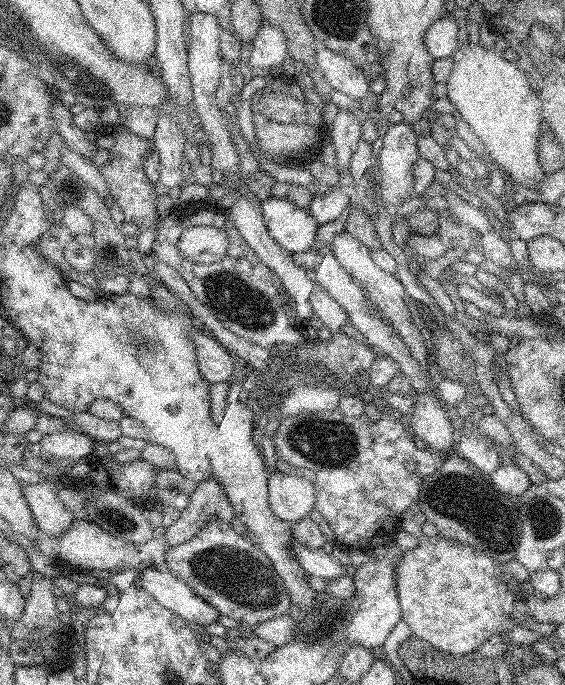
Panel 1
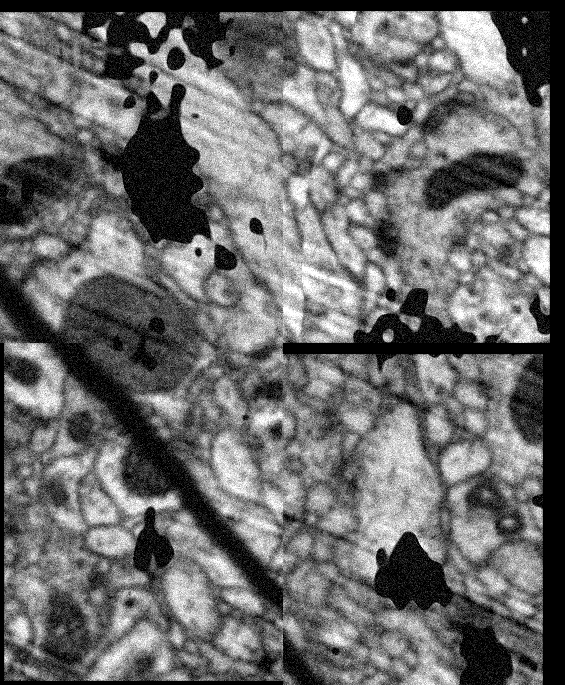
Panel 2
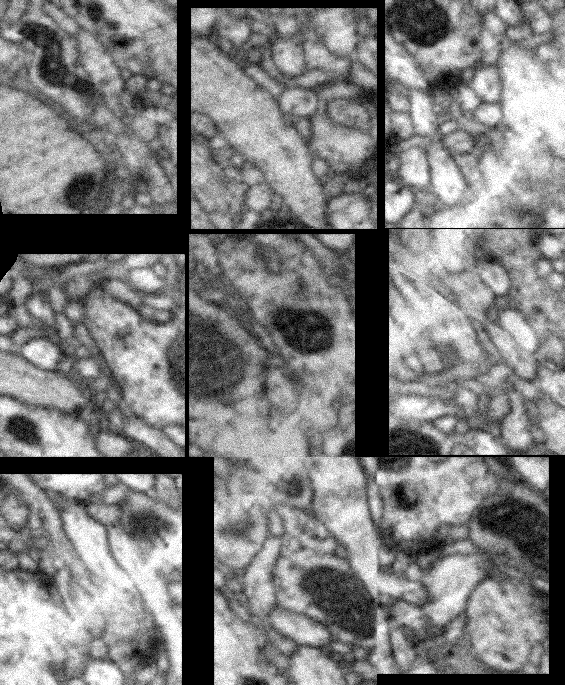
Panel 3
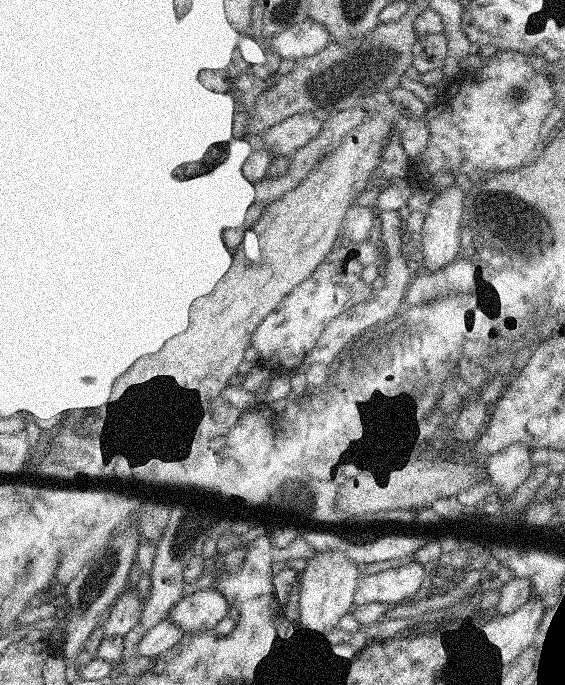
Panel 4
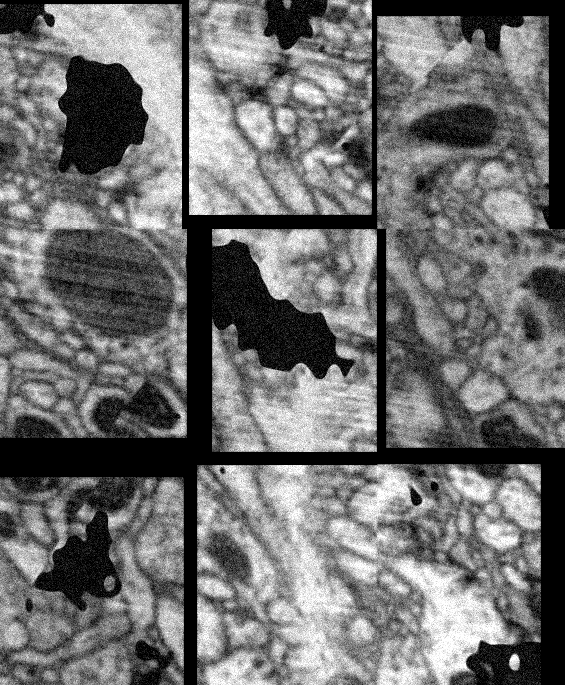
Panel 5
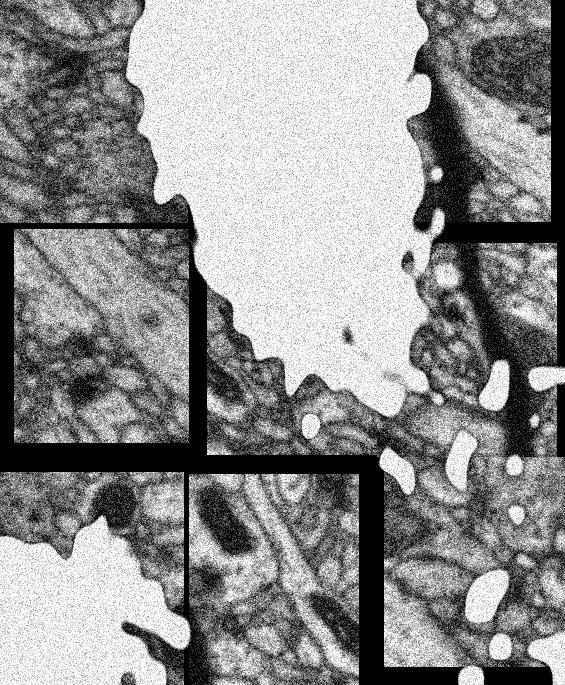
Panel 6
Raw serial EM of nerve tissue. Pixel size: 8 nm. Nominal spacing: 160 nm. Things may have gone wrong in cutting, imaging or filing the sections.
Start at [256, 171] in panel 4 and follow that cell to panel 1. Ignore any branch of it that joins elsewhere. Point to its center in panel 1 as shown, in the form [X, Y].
[294, 229]

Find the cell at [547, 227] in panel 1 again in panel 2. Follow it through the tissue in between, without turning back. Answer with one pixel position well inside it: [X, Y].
[536, 221]

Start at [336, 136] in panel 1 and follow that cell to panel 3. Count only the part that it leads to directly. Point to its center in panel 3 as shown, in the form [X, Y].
[413, 168]

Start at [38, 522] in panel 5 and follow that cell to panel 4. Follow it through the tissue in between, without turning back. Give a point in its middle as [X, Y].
[403, 582]

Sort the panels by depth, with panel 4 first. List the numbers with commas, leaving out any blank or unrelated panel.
4, 6, 2, 5, 3, 1

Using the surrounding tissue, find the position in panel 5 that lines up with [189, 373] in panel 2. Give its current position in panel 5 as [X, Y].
[170, 321]

